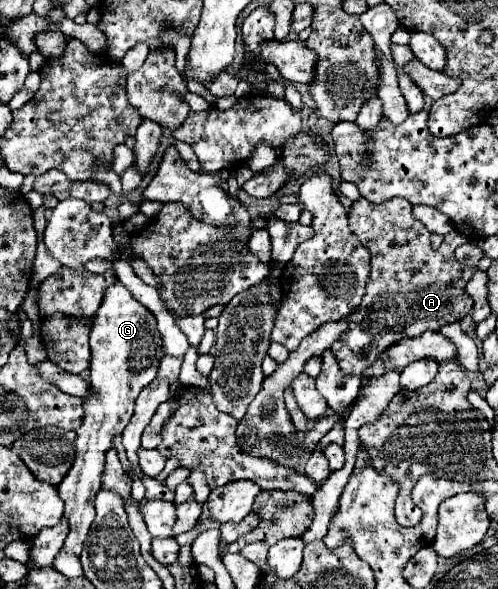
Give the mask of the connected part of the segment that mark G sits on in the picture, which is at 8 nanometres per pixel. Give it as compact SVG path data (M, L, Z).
M114 281L102 297L102 305L94 315L90 347L90 385L94 397L84 399L86 415L82 427L76 431L76 459L58 487L58 493L66 503L66 517L70 523L64 549L76 555L80 555L82 543L96 515L94 499L102 487L104 455L112 449L112 439L128 425L138 393L154 381L160 359L164 357L162 337L156 329L156 317L144 305L140 305L140 301L136 301L120 281Z

